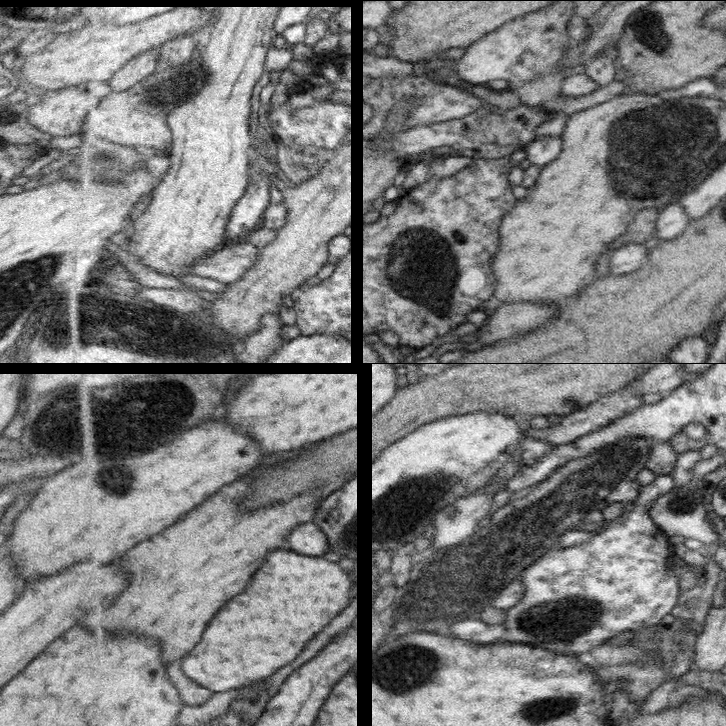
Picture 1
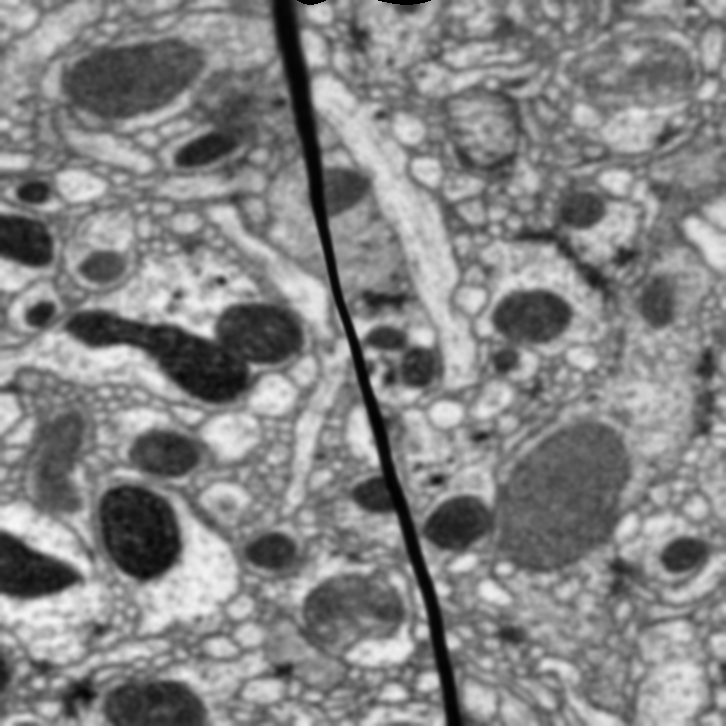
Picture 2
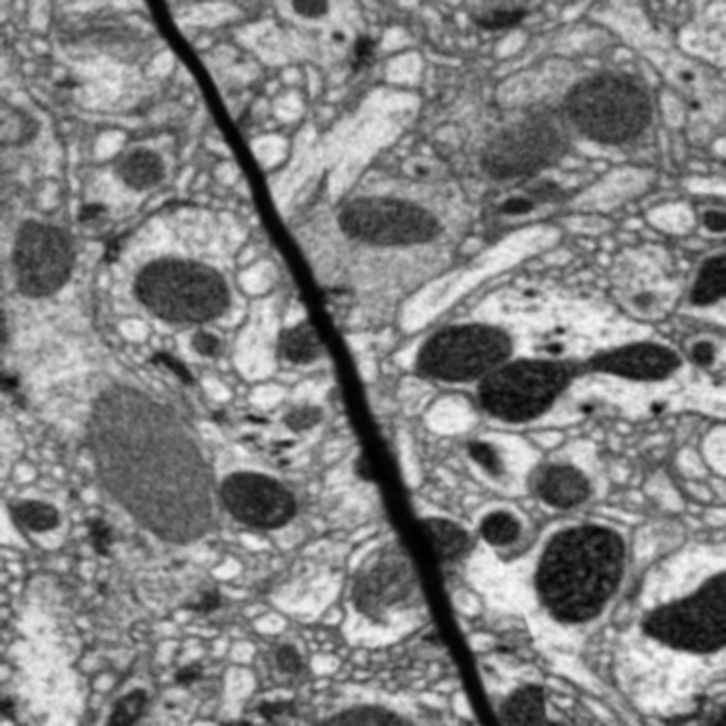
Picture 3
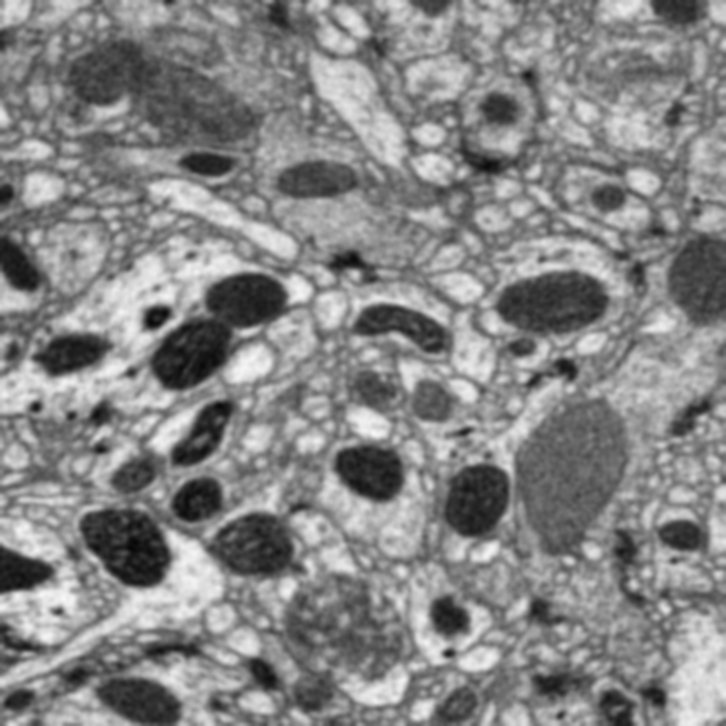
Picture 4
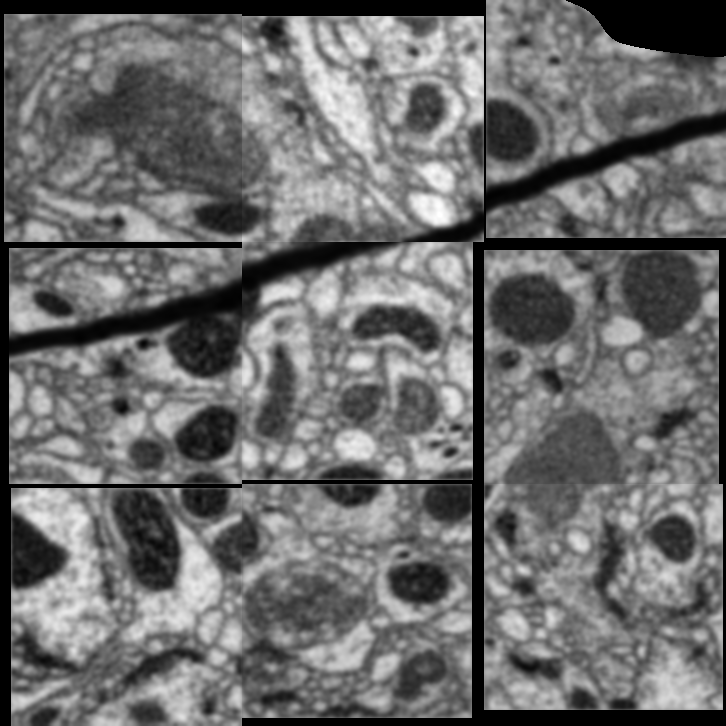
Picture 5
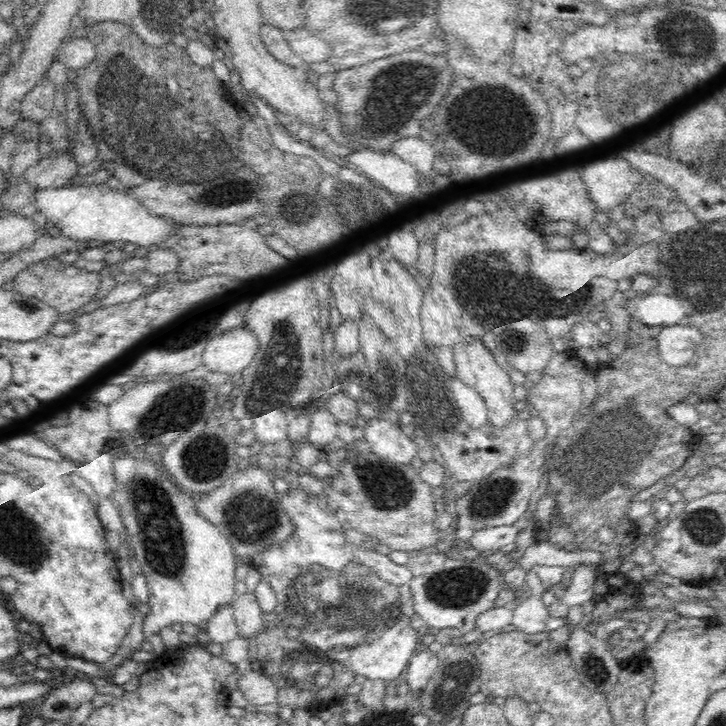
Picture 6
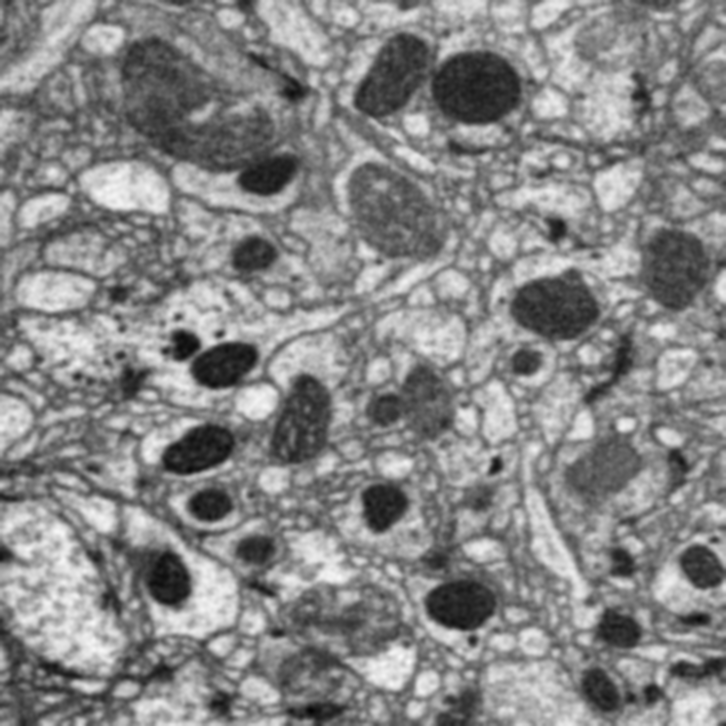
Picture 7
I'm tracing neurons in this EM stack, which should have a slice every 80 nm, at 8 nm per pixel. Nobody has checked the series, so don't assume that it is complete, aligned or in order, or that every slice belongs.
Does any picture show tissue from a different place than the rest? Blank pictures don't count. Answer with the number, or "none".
1

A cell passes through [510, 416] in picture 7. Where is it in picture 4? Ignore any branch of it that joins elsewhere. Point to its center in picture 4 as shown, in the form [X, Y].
[474, 357]

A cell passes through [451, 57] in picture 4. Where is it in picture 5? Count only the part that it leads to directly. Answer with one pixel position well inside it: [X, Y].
[415, 113]

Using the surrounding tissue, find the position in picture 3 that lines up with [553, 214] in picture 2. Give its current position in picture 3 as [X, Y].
[168, 177]

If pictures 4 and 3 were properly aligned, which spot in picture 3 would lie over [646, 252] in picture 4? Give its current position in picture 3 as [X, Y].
[104, 229]

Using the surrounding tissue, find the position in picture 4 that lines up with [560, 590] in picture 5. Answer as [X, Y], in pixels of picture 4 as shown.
[578, 597]

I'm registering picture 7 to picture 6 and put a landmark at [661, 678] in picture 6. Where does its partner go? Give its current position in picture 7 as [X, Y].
[674, 719]

